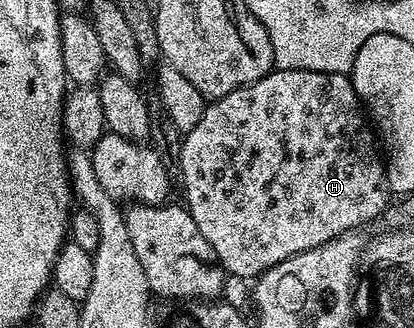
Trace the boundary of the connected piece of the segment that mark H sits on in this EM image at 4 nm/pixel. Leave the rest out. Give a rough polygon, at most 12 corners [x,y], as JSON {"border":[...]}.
{"border":[[272,69],[182,136],[248,281],[393,199],[346,74]]}

